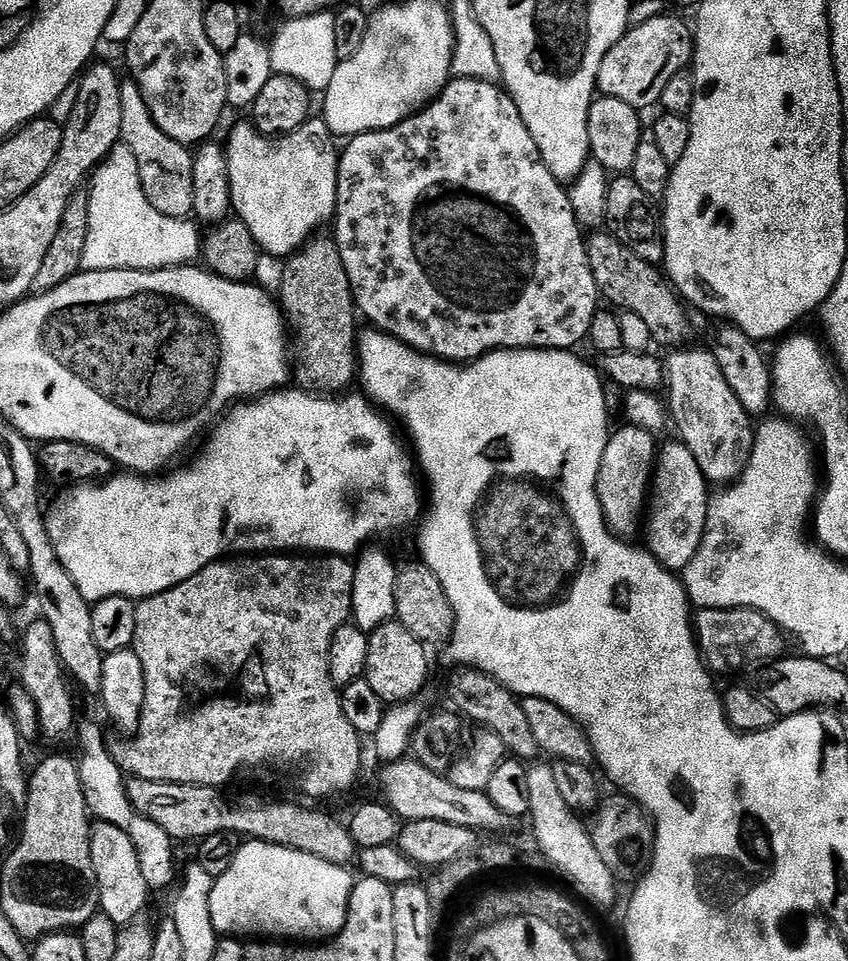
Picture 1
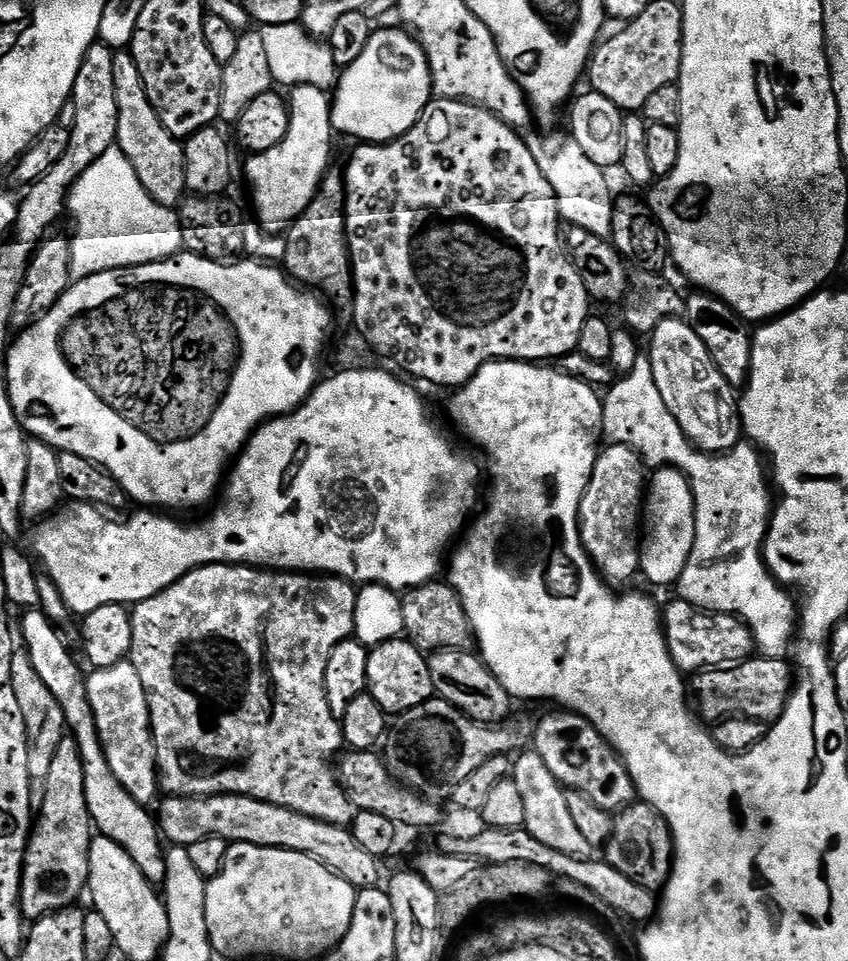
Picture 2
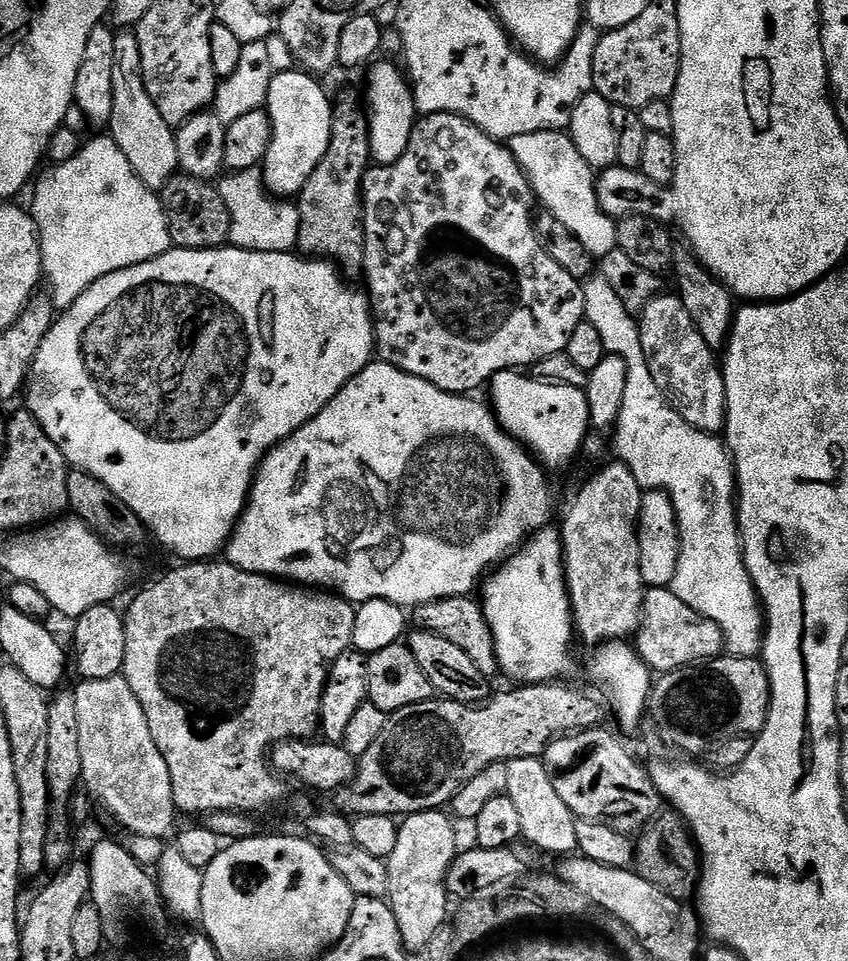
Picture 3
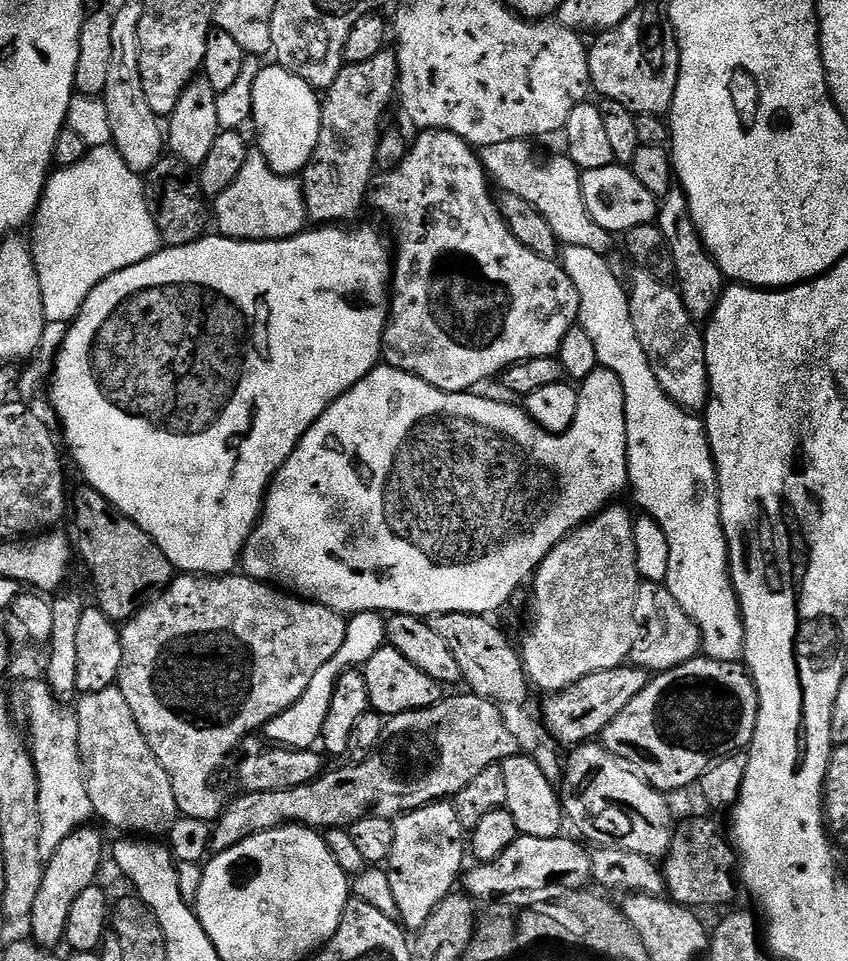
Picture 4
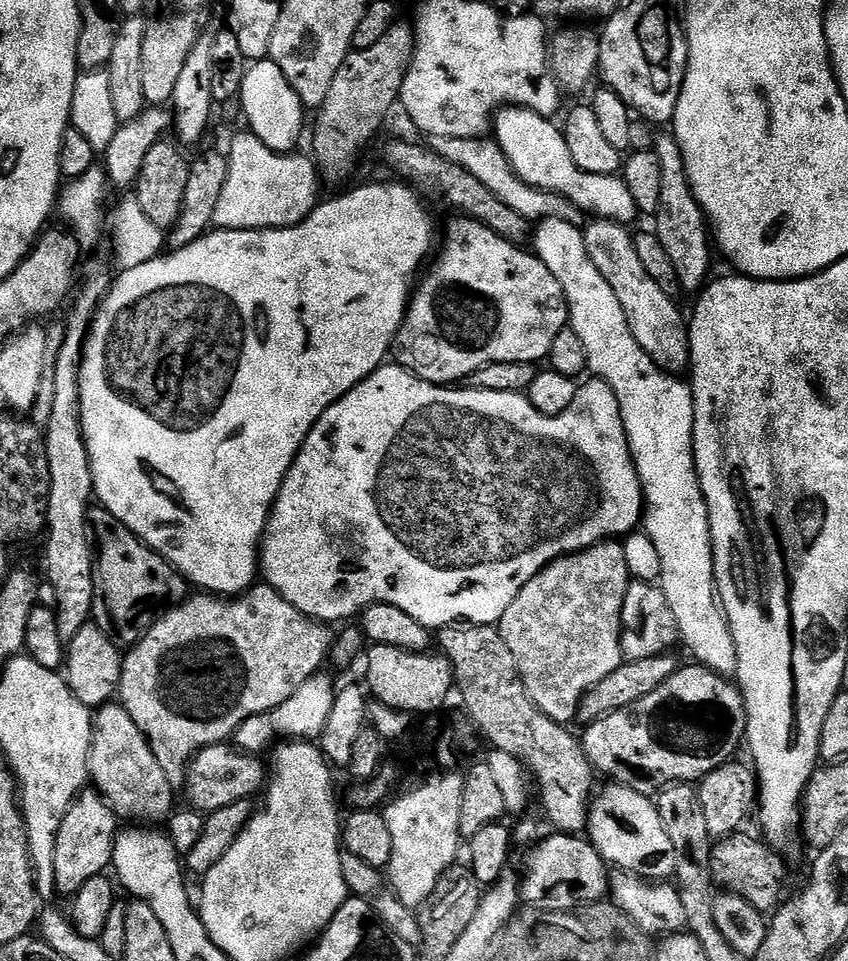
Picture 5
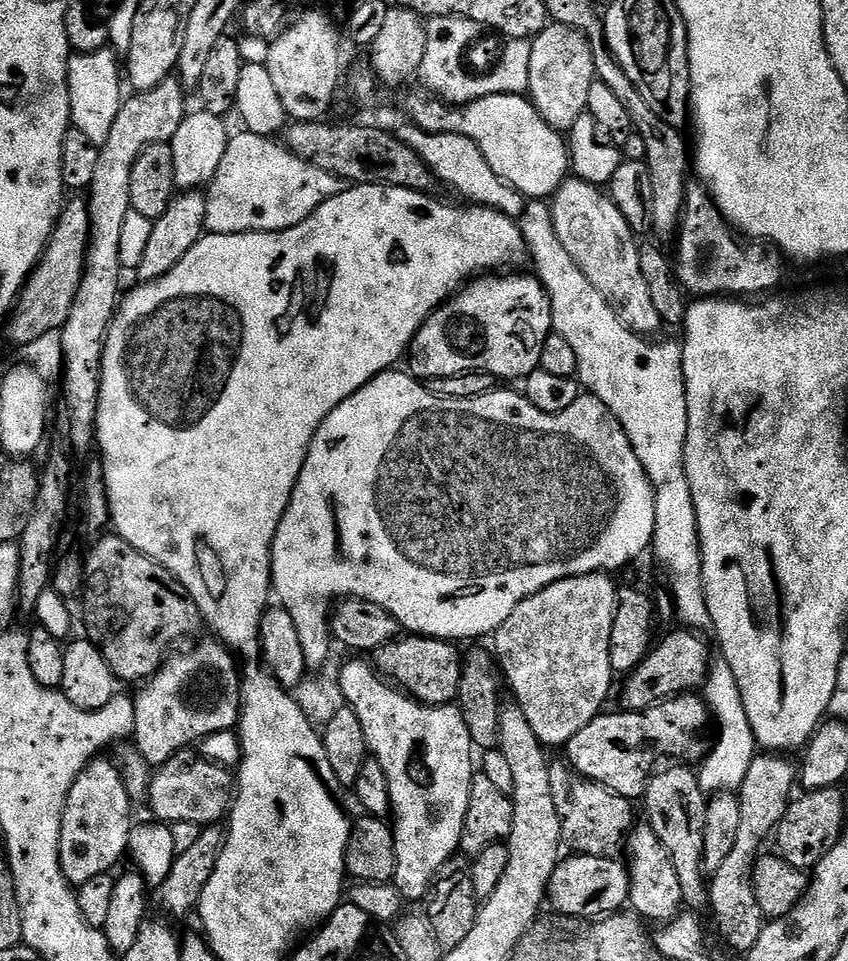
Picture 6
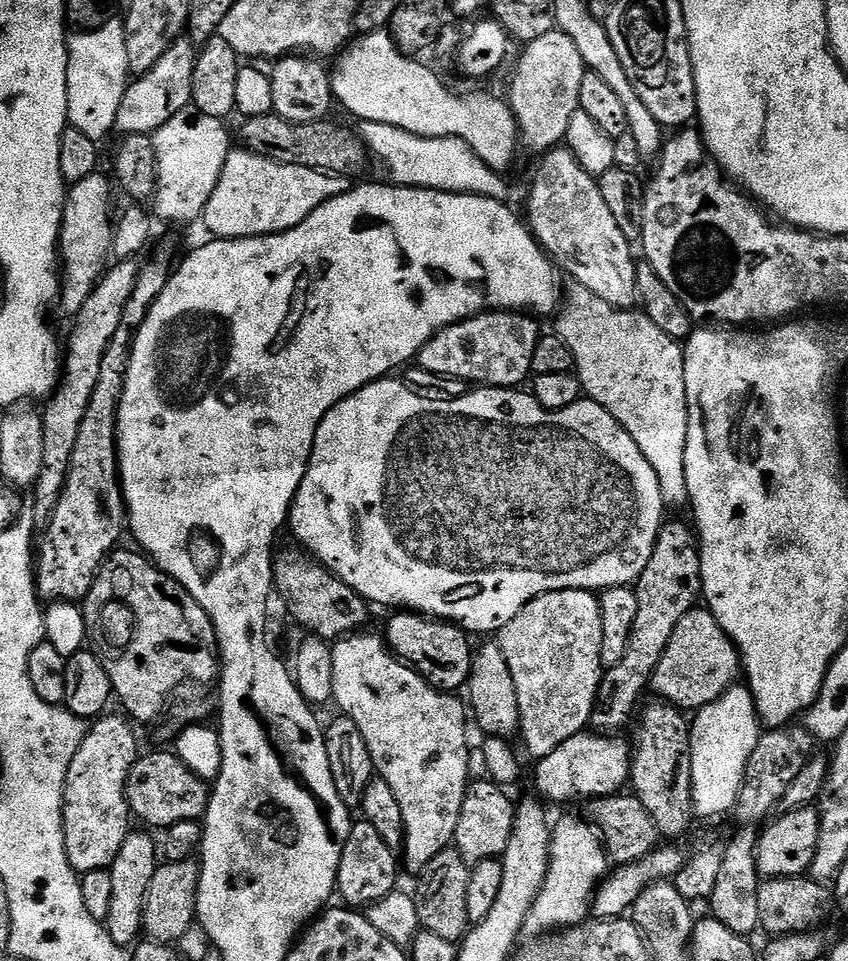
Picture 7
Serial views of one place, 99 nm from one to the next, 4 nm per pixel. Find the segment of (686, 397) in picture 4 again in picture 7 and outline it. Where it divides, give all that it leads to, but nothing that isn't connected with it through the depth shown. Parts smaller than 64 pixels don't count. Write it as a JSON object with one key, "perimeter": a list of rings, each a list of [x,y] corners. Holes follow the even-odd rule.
{"perimeter":[[[557,146],[543,153],[540,169],[532,180],[532,193],[528,196],[528,214],[532,235],[540,242],[540,247],[558,262],[565,273],[573,277],[575,283],[586,286],[602,302],[610,302],[610,306],[628,310],[637,303],[636,266],[637,257],[632,257],[634,245],[622,234],[622,226],[618,226],[618,218],[610,214],[610,206],[606,206],[606,198],[602,198],[597,177],[591,176],[574,158],[567,146]]]}

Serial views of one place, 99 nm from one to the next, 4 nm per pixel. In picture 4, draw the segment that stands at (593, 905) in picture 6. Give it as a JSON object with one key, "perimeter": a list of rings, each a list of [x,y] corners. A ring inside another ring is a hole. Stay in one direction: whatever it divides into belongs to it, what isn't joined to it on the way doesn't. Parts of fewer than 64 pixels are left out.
{"perimeter":[[[561,834],[554,838],[530,838],[517,835],[516,840],[510,842],[510,846],[506,846],[506,850],[502,850],[502,854],[498,854],[498,858],[485,864],[477,863],[476,868],[469,867],[463,873],[463,891],[476,902],[481,902],[480,900],[496,902],[501,898],[512,898],[508,896],[520,896],[523,892],[540,892],[541,901],[558,900],[570,892],[585,891],[592,880],[592,858],[589,849],[579,839],[576,839],[577,841],[567,840],[566,836]]]}

